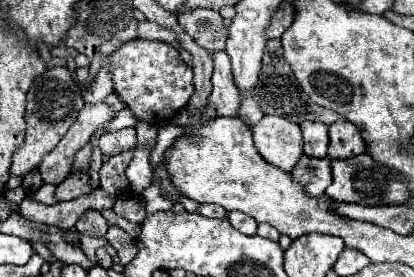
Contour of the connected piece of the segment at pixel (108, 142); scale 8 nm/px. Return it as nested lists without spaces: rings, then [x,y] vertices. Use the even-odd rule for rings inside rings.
[[[123,128],[117,132],[107,132],[99,140],[99,148],[101,148],[103,156],[107,156],[107,158],[121,154],[125,150],[133,150],[135,146],[137,146],[135,128]]]

